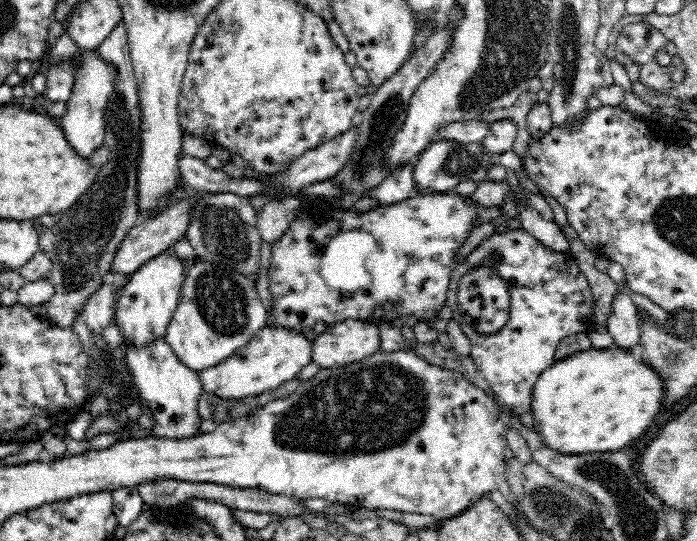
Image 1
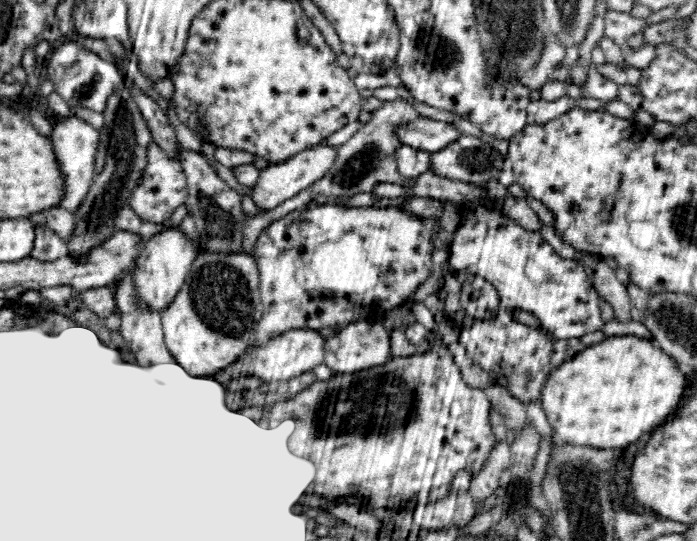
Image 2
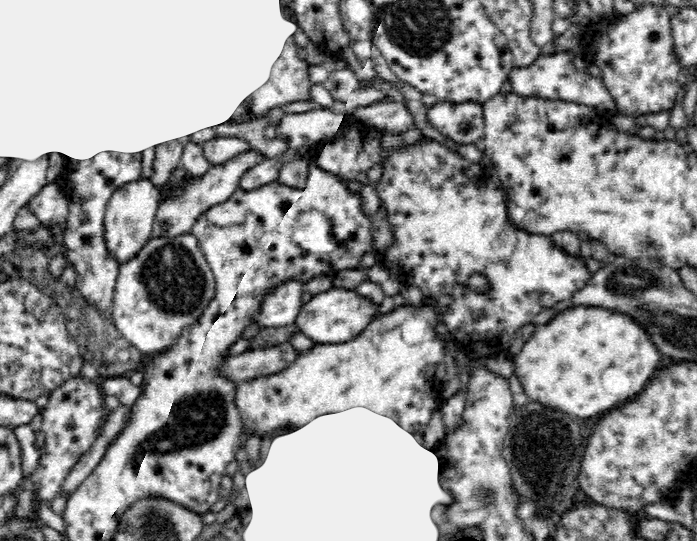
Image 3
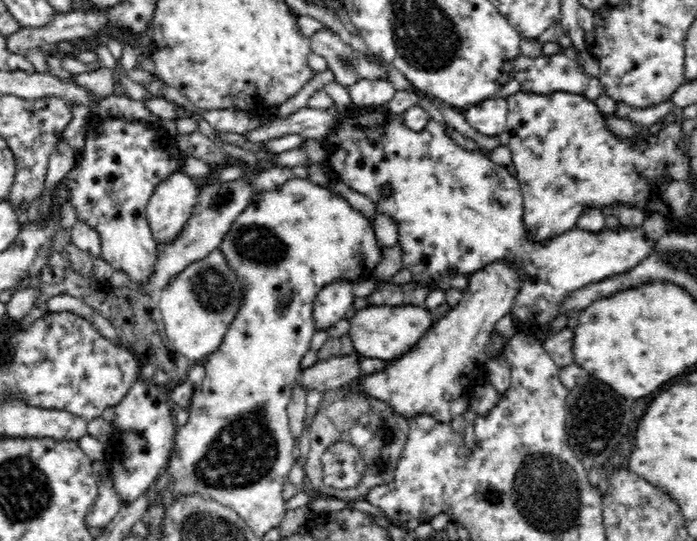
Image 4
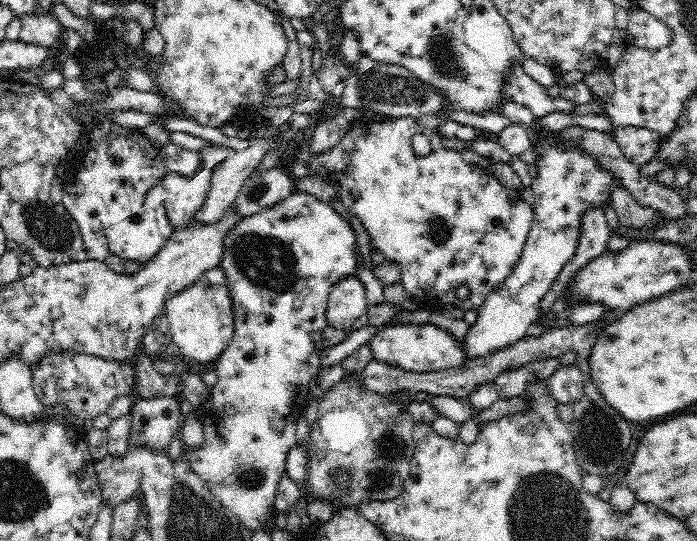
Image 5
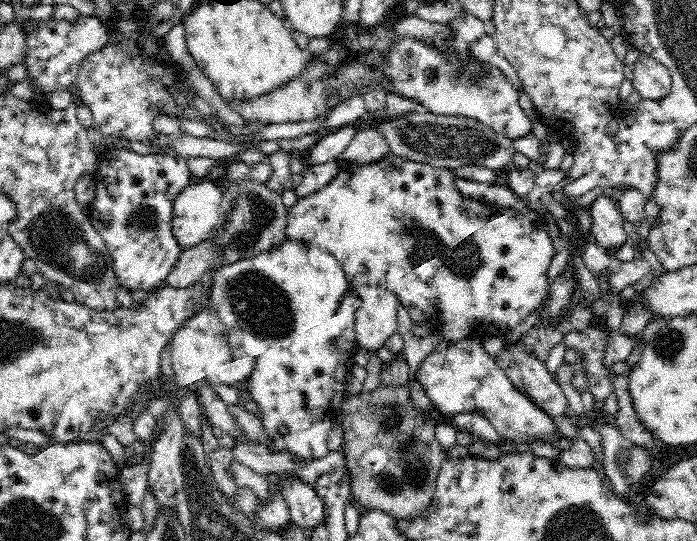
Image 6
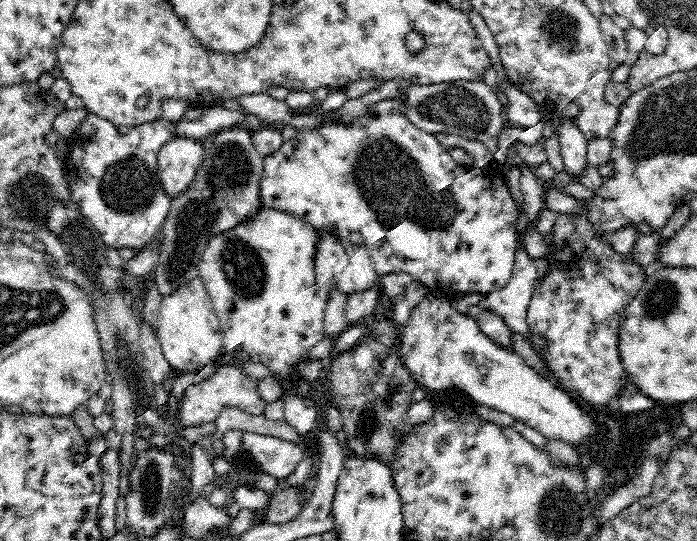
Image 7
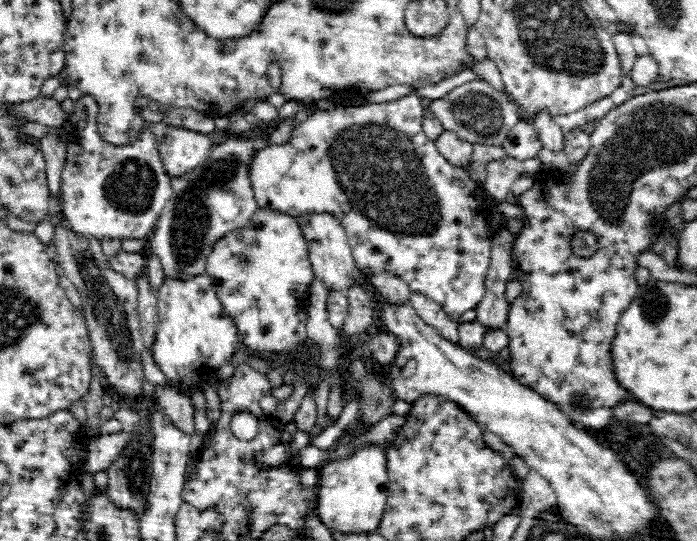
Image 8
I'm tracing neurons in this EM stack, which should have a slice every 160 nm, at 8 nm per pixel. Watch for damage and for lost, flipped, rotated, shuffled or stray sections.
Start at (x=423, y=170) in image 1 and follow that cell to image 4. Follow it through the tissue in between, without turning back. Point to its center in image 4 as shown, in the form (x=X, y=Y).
(x=490, y=118)

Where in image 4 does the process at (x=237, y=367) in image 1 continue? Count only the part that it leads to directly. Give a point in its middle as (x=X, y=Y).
(x=333, y=303)

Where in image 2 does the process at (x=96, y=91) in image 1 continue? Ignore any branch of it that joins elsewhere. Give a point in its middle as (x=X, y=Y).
(x=76, y=143)

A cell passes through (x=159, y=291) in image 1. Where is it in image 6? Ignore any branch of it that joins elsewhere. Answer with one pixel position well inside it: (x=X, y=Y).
(x=198, y=209)

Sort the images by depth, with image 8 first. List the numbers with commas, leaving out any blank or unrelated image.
8, 7, 6, 5, 4, 3, 2, 1

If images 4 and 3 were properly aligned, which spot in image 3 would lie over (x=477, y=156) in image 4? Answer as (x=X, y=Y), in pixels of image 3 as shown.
(x=455, y=155)

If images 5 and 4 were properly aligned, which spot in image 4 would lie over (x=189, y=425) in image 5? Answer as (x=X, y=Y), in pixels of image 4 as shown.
(x=187, y=418)

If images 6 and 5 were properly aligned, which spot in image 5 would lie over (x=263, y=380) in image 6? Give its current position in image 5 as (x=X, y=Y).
(x=236, y=352)

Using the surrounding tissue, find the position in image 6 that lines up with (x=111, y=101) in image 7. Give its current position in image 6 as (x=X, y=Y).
(x=129, y=134)

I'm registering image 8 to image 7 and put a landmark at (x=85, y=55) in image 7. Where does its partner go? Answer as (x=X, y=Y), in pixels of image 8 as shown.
(x=88, y=55)

